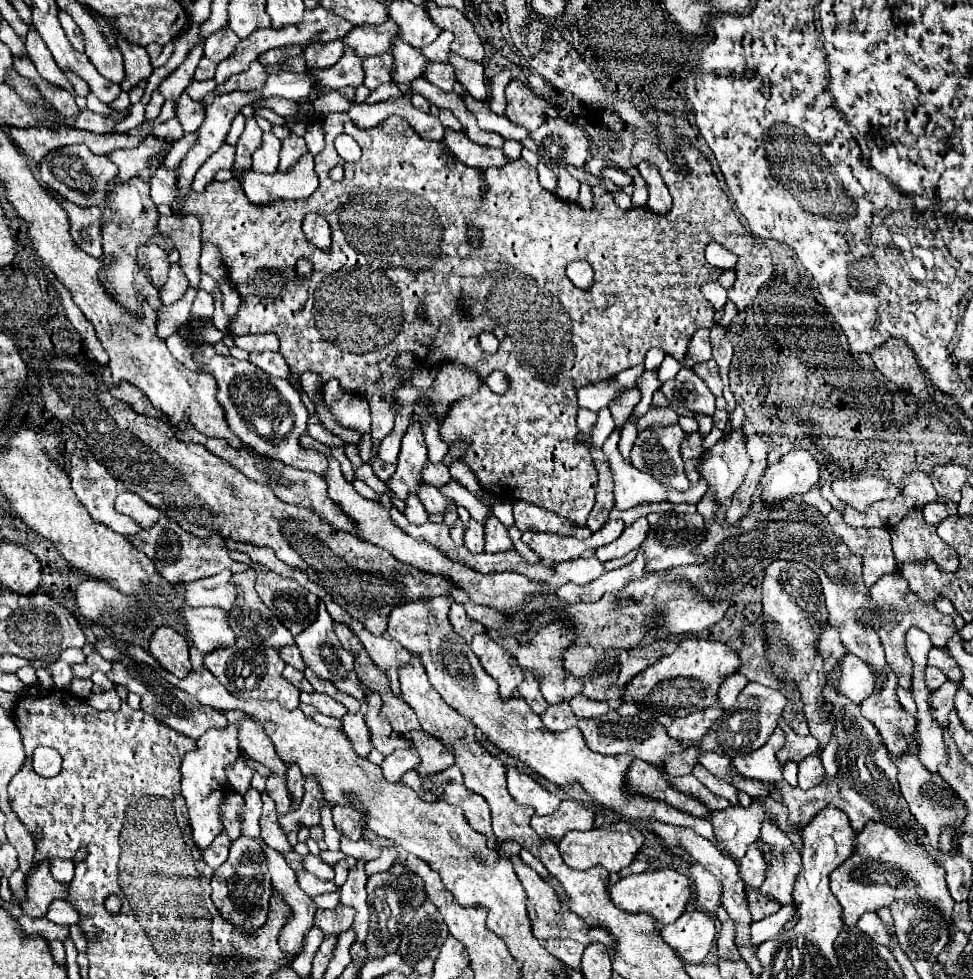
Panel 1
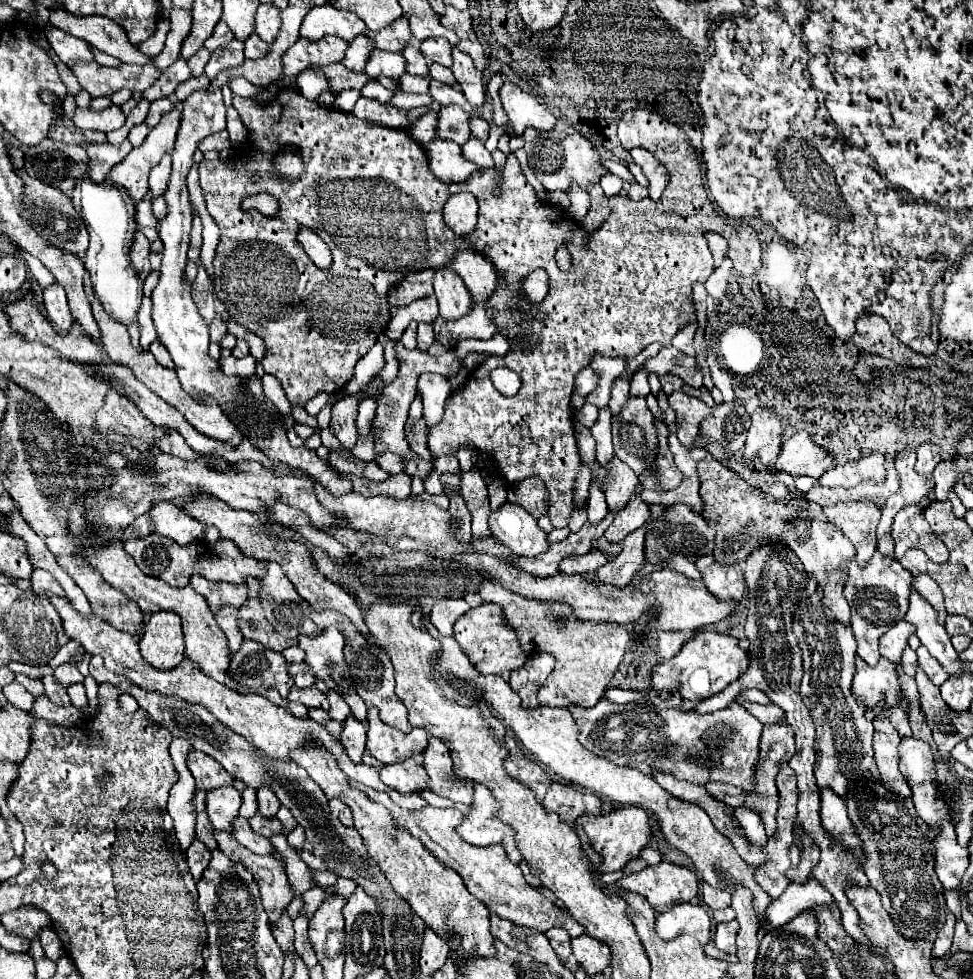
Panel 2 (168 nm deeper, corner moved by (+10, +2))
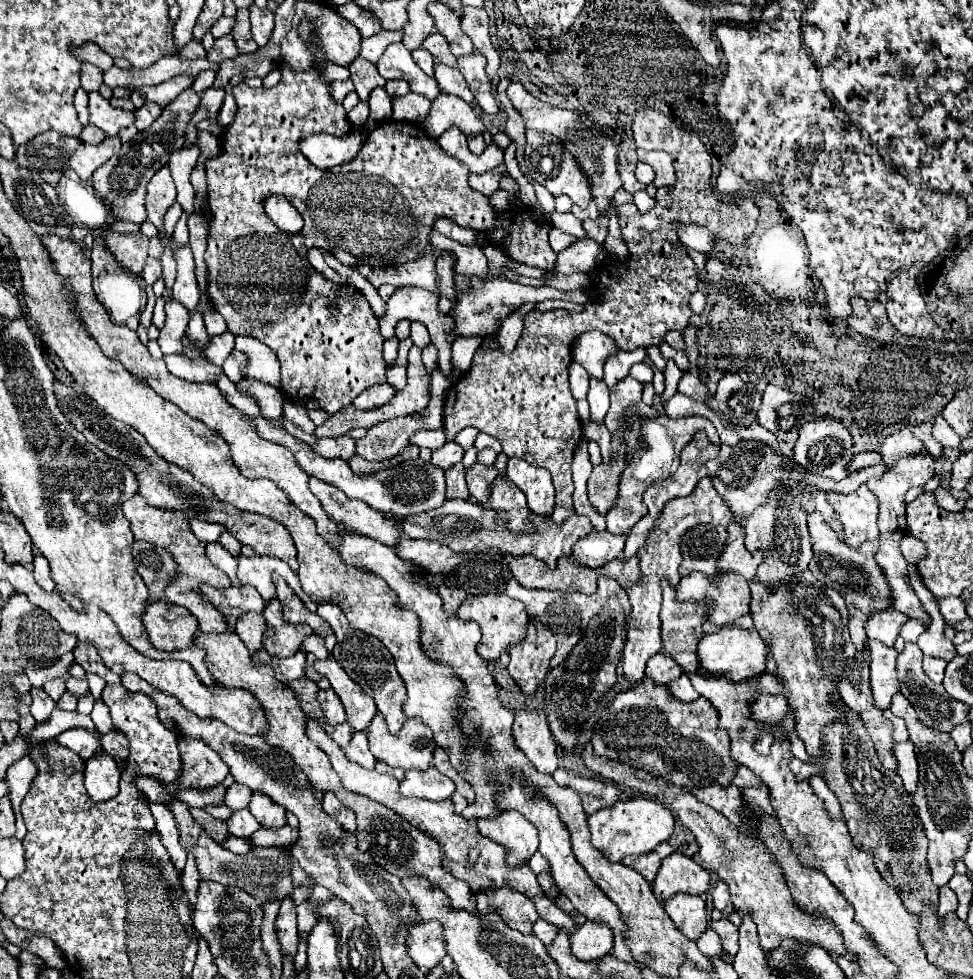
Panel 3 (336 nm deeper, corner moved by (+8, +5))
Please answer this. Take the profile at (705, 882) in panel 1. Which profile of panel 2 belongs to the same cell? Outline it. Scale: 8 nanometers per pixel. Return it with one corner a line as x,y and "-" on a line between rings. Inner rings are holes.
703,883
703,887
701,887
701,895
703,895
703,901
709,909
725,909
731,903
729,891
719,889
719,887
711,887
707,883

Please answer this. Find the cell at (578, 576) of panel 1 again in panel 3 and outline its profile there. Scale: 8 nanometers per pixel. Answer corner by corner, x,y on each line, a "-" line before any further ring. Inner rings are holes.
591,532
573,548
573,558
589,568
599,568
623,554
627,534

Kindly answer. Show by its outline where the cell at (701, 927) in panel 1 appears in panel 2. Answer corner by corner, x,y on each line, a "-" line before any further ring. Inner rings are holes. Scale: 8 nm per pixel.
681,903
669,909
667,913
659,913
655,929
657,935
665,941
675,939
677,935
693,935
701,945
707,945
711,919
701,905

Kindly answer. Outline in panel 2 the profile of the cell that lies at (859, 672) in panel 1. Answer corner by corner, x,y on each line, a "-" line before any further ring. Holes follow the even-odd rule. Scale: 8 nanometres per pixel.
855,657
853,693
865,707
873,707
879,701
887,701
887,705
893,707
899,699
895,665
887,659
881,659
875,667
869,667
861,657

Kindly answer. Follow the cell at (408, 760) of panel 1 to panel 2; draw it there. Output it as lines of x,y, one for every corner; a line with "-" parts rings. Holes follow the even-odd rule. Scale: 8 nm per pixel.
405,759
401,763
383,765
379,769
379,775
385,785
401,791
403,795
413,795
427,789
429,781
423,765
417,759

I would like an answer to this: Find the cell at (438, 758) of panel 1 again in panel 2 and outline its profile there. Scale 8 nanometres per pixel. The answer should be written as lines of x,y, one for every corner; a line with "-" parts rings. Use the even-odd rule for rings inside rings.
429,737
427,749
421,755
423,755
423,767
433,783
433,785
429,785
429,789
441,797
455,801
455,803
471,805
473,787
463,787
463,785
457,785
451,781
453,763
451,763
449,749
445,747
445,743
437,737

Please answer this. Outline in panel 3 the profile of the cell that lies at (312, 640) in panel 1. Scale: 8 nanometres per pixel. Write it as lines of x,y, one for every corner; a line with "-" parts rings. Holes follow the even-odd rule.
329,656
327,660
317,660
315,662
315,670
319,674
323,674
325,678
329,678
331,688
335,690
335,694
341,698
345,714
347,714
347,722
351,724
353,730
365,730
371,722
371,718
377,714
375,708
375,700
371,700
371,696
367,696
345,672
343,668
333,660
333,656

